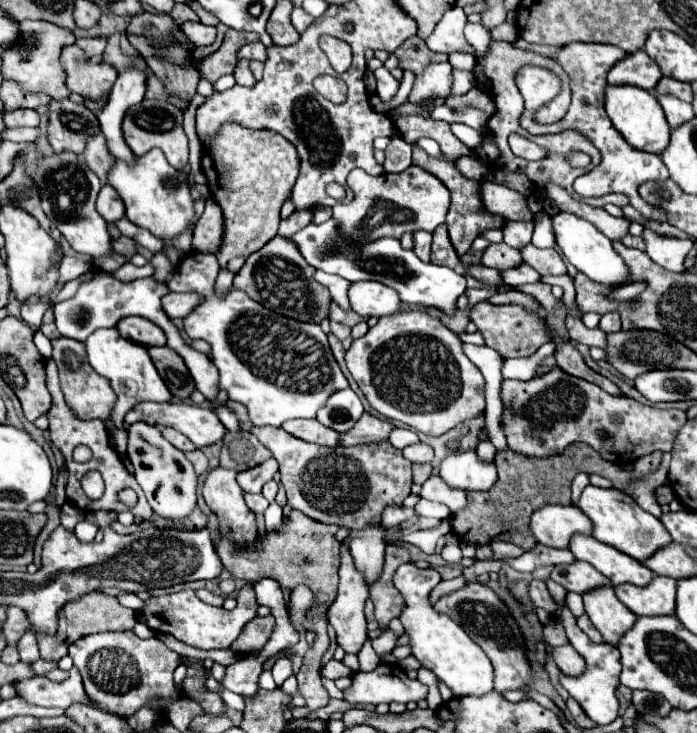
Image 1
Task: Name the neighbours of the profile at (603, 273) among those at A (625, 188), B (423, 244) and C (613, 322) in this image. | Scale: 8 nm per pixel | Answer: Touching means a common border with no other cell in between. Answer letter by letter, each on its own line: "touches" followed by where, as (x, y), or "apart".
A: apart
B: apart
C: apart

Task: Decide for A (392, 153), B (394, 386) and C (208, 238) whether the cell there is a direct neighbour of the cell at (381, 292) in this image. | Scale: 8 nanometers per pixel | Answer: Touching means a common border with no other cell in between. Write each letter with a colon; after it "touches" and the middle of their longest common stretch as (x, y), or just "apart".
A: apart
B: touches (389, 315)
C: apart

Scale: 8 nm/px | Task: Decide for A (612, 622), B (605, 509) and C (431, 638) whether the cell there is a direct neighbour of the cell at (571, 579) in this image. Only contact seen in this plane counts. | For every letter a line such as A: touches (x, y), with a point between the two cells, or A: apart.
A: touches (595, 587)
B: apart
C: apart

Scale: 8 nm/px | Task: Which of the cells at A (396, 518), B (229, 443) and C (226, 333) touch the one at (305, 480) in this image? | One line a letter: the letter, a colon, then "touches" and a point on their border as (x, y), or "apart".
A: touches (388, 505)
B: touches (261, 443)
C: touches (267, 425)

